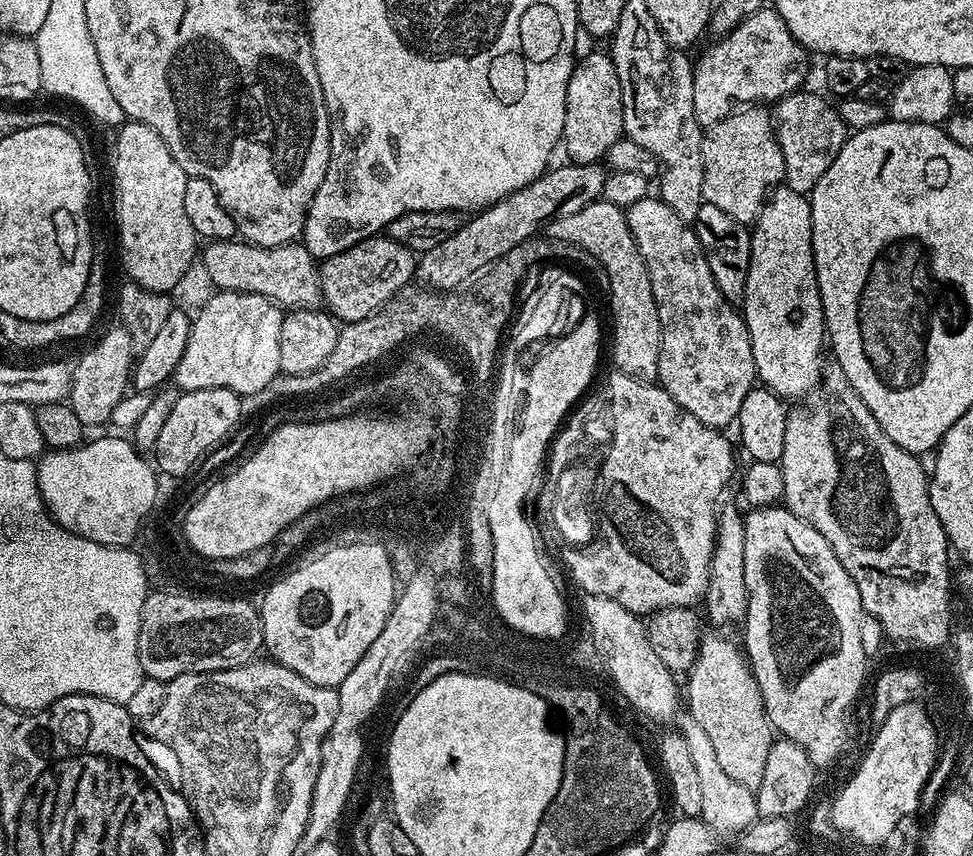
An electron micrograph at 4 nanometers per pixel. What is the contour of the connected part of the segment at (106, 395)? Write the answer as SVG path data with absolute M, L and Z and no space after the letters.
M115 326L89 352L80 356L77 364L71 365L72 386L68 389L67 403L85 426L105 424L110 421L114 406L122 402L130 388L134 367L134 349L130 334L122 326Z

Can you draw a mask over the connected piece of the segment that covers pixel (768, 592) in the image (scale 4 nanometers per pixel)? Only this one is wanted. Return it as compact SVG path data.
M787 506L754 508L744 516L746 534L746 590L748 613L742 621L743 649L758 682L764 713L773 729L783 739L792 740L810 758L817 769L824 770L840 756L848 744L848 711L856 704L864 688L870 657L862 646L865 618L862 598L854 578L838 562L830 542Z

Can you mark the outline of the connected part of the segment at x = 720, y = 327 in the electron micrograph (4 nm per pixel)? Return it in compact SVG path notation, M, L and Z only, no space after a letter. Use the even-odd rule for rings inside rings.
M639 200L627 208L626 215L638 250L646 262L650 286L654 290L654 302L658 306L660 349L656 380L659 387L664 388L666 394L670 394L670 398L682 406L682 410L694 414L698 422L711 428L727 429L727 424L737 423L742 401L758 384L754 350L750 346L748 327L741 309L732 305L722 290L718 290L714 274L710 274L710 262L704 257L696 237L695 227L683 220L665 200Z

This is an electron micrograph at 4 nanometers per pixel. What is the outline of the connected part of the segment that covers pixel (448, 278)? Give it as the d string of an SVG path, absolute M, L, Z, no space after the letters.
M565 163L566 166L551 167L534 182L522 190L499 200L491 207L479 211L467 219L460 229L439 242L432 250L426 250L419 257L415 279L432 290L450 292L459 284L464 284L483 266L505 256L514 246L535 237L540 228L559 216L572 214L593 201L604 192L609 169L605 163L592 164Z

